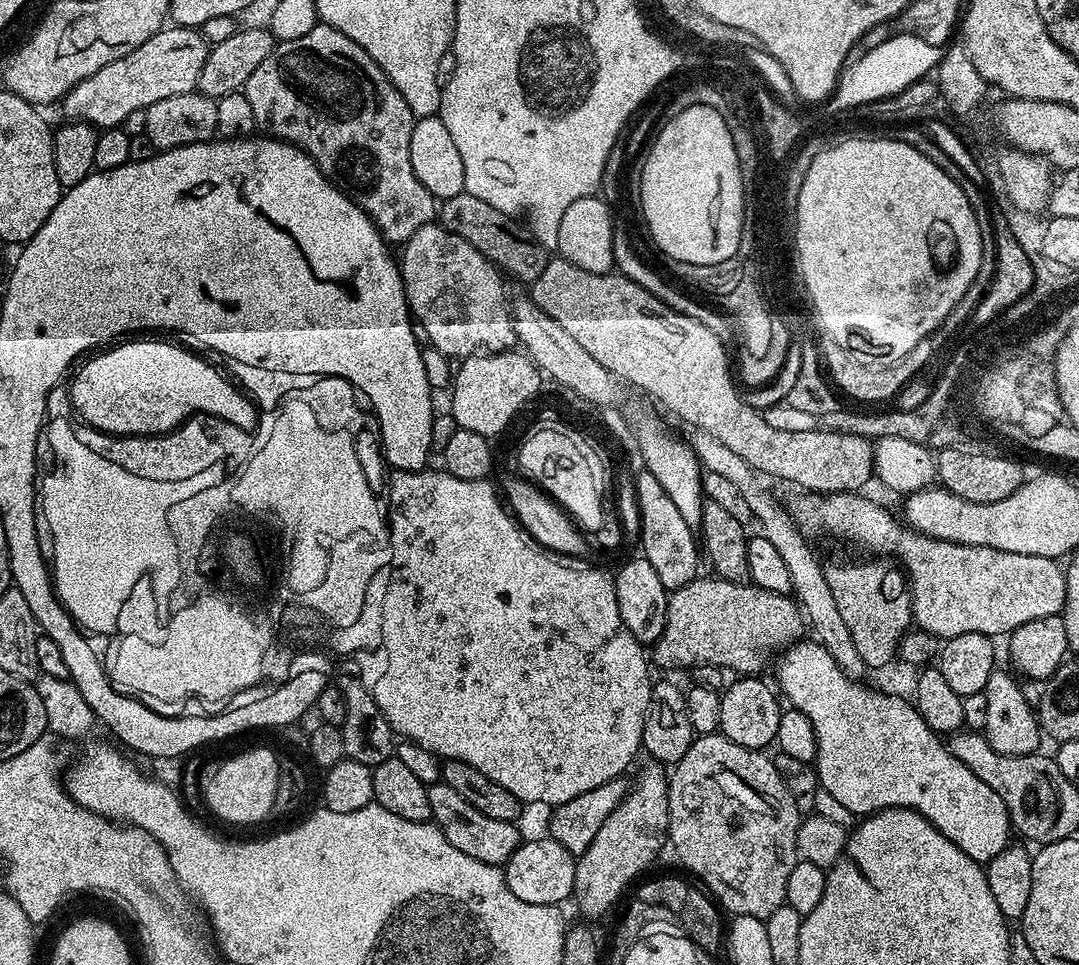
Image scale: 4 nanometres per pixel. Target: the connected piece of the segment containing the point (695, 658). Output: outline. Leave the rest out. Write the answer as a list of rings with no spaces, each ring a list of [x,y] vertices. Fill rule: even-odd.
[[[711,575],[703,576],[669,595],[666,626],[650,652],[655,667],[657,664],[660,668],[691,670],[700,664],[712,664],[714,667],[728,669],[735,674],[754,676],[763,673],[762,670],[767,666],[770,656],[775,657],[783,653],[785,648],[792,647],[805,635],[803,634],[806,632],[805,617],[802,615],[800,605],[791,595],[774,594],[770,590],[762,590],[751,582],[735,584],[713,578]]]

